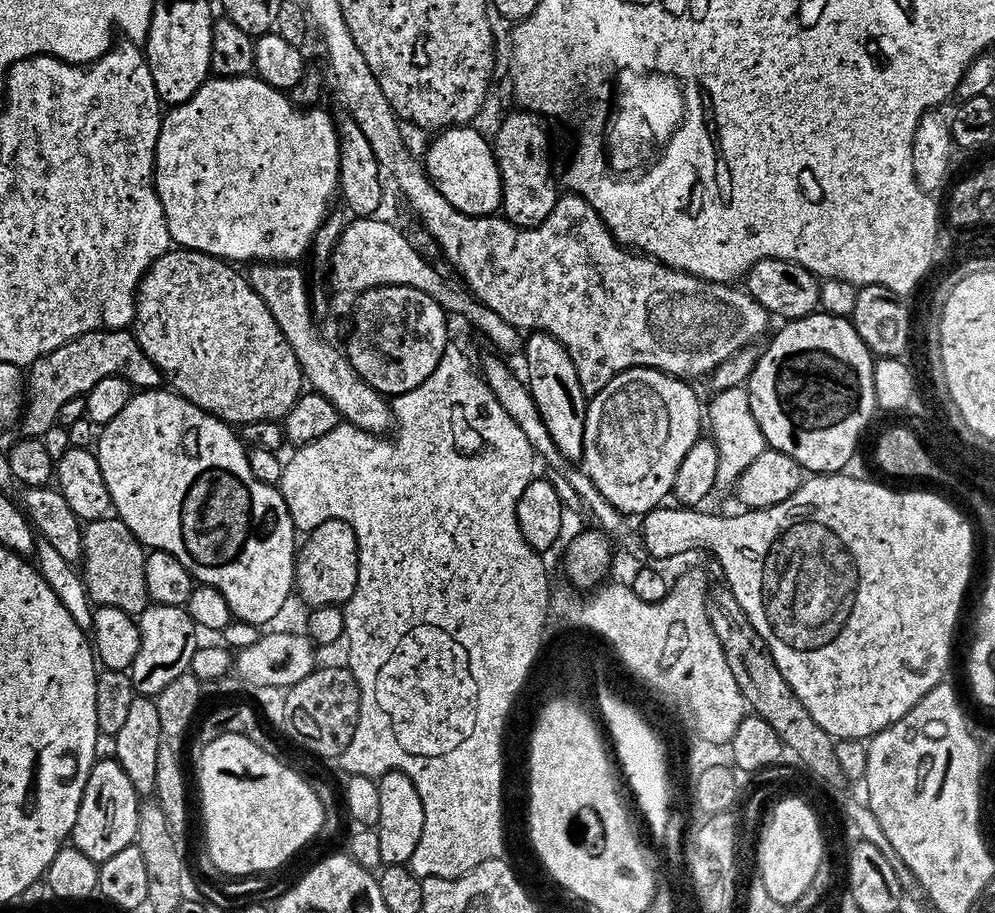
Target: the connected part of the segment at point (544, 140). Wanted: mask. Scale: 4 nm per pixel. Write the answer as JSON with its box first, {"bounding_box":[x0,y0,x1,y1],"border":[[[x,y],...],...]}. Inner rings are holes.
{"bounding_box":[494,110,560,228],"border":[[[516,110],[500,126],[498,134],[494,136],[494,151],[500,162],[500,173],[504,184],[504,203],[502,212],[505,219],[523,228],[533,228],[548,220],[557,206],[560,194],[549,184],[552,174],[550,164],[550,138],[544,126],[545,119],[537,113]],[[528,210],[536,210],[536,216],[528,216]]]}

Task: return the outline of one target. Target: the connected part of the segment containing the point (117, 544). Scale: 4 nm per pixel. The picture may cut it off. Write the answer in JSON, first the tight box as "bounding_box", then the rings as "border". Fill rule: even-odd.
{"bounding_box":[82,518,150,618],"border":[[[105,518],[84,528],[84,551],[88,569],[82,572],[93,605],[117,608],[139,618],[150,607],[146,586],[146,562],[149,553],[140,539],[119,518]]]}

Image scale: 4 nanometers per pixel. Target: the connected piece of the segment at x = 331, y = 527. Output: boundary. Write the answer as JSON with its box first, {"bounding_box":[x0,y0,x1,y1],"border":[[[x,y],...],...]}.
{"bounding_box":[295,519,360,609],"border":[[[330,519],[318,526],[303,541],[298,552],[295,591],[313,609],[328,605],[344,606],[351,600],[358,586],[360,569],[360,547],[351,523],[346,520]]]}

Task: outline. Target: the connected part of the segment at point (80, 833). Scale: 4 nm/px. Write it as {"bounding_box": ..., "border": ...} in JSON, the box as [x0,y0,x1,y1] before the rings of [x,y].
{"bounding_box":[70,758,141,865],"border":[[[115,758],[101,759],[92,768],[86,782],[82,806],[78,810],[78,822],[70,837],[71,843],[82,854],[86,854],[86,858],[96,861],[97,865],[114,858],[114,854],[122,854],[122,850],[137,843],[141,803],[140,793],[119,762]]]}

